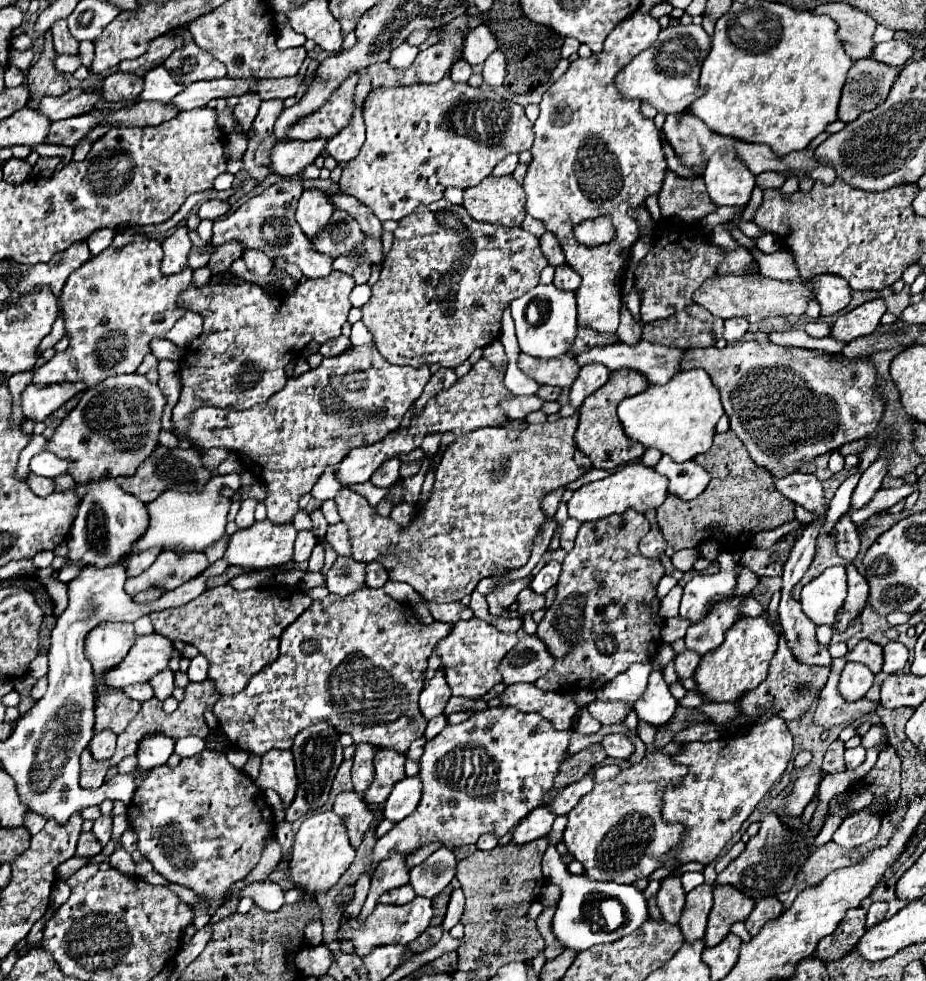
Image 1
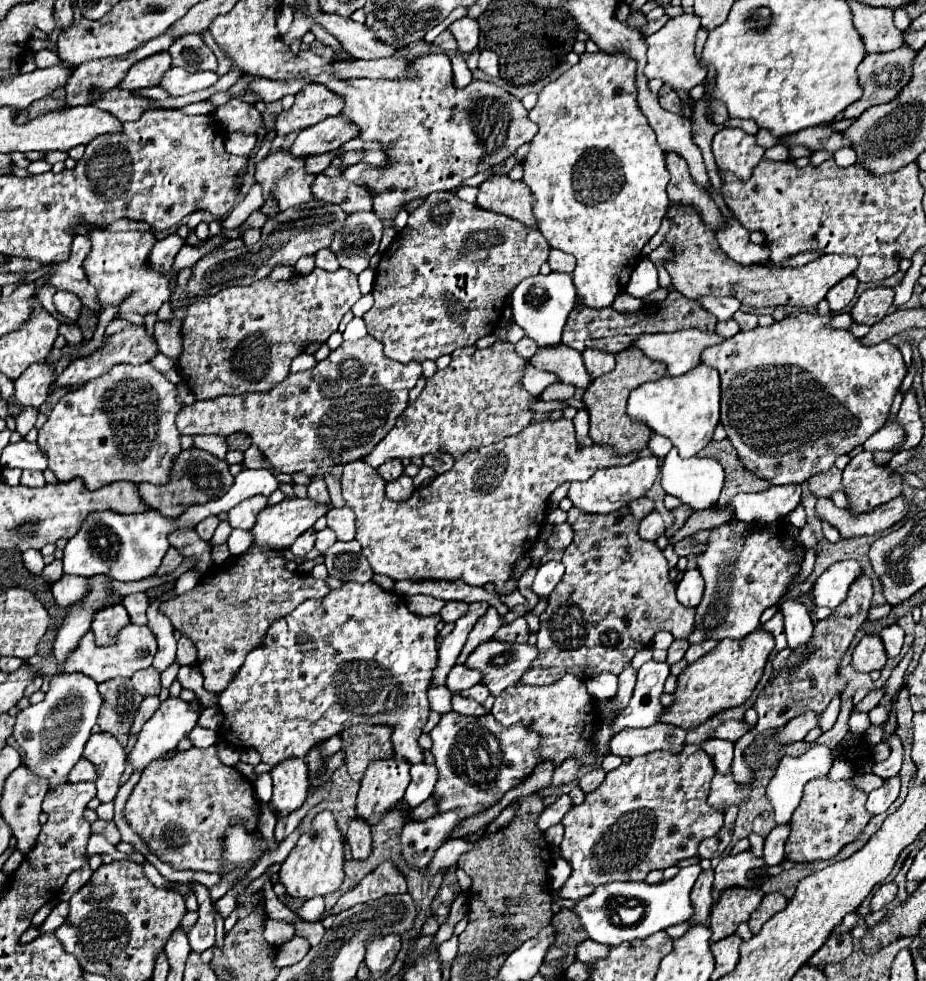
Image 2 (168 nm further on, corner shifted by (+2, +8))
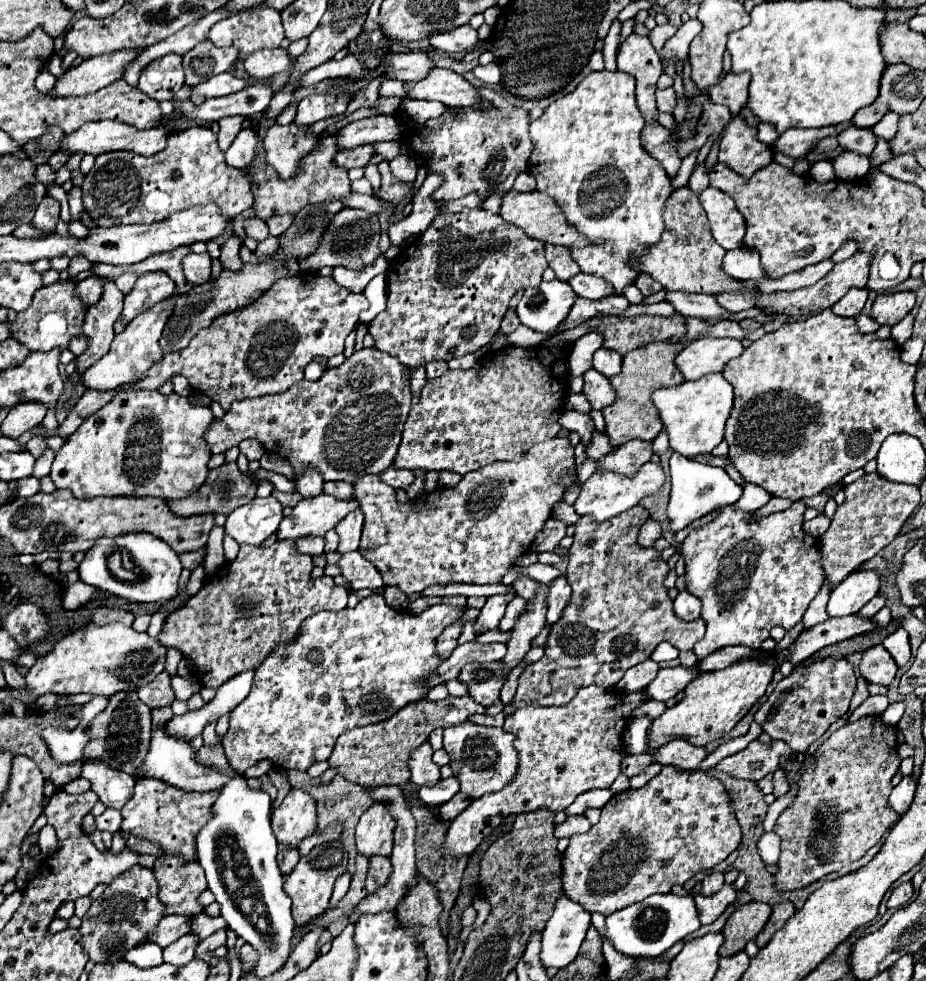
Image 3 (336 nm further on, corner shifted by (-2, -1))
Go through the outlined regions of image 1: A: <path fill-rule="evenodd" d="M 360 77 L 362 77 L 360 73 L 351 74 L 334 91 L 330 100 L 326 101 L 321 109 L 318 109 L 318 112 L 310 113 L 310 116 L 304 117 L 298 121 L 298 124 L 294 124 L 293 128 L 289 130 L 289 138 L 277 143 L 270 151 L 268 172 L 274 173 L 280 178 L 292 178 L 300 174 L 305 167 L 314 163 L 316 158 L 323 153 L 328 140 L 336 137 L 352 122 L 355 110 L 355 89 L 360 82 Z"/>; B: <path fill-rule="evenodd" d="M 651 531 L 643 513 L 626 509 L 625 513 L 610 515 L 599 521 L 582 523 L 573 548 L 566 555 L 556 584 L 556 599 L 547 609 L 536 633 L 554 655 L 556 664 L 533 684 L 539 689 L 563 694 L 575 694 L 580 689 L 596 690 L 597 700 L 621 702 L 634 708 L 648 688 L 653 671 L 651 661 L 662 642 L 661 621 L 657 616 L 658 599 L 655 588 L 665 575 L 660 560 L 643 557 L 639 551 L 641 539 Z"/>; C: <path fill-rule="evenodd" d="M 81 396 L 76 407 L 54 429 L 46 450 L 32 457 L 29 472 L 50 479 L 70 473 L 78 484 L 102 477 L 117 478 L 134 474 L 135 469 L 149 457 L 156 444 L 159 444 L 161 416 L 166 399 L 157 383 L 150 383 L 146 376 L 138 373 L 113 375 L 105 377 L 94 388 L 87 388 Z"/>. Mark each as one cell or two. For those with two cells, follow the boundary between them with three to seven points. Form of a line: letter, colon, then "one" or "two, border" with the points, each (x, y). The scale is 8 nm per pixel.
A: two, border (288, 139), (325, 139), (327, 141)
B: two, border (650, 662), (633, 662), (596, 690)
C: two, border (46, 450), (68, 459), (70, 461), (70, 472)

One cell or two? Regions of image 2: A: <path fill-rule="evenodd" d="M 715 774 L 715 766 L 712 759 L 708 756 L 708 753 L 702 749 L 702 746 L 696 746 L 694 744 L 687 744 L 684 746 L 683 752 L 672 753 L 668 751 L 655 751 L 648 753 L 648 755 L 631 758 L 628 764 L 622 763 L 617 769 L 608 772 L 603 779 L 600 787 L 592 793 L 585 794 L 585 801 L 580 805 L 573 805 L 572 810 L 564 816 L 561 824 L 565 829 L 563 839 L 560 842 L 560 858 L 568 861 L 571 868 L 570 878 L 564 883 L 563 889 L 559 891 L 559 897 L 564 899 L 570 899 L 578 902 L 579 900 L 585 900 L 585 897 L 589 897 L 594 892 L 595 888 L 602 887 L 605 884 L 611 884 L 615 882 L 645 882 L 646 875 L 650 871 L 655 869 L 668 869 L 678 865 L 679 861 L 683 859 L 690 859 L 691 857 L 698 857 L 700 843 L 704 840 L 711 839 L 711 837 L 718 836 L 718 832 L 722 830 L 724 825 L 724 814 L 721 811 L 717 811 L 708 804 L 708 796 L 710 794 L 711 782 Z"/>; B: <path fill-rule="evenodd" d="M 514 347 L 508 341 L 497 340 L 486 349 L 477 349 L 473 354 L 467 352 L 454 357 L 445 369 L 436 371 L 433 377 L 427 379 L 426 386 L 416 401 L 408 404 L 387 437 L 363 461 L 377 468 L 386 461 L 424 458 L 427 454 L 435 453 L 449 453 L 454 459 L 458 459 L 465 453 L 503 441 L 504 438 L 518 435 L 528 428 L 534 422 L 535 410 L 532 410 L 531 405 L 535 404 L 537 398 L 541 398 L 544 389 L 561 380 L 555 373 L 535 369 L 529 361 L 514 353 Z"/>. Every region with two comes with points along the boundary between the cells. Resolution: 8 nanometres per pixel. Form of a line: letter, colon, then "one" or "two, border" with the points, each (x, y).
A: one
B: two, border (528, 363), (522, 375), (522, 384), (536, 398)

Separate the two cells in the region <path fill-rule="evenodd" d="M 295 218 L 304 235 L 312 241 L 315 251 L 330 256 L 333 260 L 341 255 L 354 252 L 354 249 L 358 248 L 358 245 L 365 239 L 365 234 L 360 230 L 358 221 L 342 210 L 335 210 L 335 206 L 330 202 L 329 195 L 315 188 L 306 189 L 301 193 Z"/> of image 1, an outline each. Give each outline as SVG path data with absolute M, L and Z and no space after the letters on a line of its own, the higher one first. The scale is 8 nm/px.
M315 188L306 189L299 196L295 218L304 235L313 241L323 237L334 211L329 195Z
M335 210L333 217L326 225L326 230L321 239L313 240L313 248L331 259L354 252L358 245L365 239L365 234L360 230L358 221L350 214Z

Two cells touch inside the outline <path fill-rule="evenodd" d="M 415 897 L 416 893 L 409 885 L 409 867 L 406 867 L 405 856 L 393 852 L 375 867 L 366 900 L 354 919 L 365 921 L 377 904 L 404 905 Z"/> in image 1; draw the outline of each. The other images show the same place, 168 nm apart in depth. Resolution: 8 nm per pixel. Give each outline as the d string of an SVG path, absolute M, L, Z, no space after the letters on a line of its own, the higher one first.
M393 852L375 867L373 875L371 875L371 887L366 900L364 900L358 916L354 919L365 921L366 917L371 915L376 905L379 904L380 895L406 884L409 884L409 867L406 867L405 856Z
M409 884L395 887L390 891L386 891L383 895L380 895L379 904L384 905L404 905L406 902L413 901L416 893Z

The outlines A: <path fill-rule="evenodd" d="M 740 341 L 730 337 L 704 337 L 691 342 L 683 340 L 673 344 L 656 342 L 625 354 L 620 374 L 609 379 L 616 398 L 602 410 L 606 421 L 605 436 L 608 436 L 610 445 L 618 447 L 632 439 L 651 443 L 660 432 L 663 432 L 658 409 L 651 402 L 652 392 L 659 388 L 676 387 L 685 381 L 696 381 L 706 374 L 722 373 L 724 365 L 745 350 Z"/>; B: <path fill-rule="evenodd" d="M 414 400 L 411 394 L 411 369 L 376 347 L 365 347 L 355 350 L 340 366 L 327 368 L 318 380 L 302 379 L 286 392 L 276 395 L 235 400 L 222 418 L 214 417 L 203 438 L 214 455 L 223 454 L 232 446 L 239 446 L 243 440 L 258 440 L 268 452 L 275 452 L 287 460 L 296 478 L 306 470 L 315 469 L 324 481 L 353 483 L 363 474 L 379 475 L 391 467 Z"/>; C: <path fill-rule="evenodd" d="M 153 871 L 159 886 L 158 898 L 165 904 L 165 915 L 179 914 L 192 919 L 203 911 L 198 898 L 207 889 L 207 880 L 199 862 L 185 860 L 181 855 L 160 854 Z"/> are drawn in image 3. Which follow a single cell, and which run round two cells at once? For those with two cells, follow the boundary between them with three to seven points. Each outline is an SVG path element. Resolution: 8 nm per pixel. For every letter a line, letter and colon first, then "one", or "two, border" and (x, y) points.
A: two, border (687, 341), (675, 354), (673, 360), (685, 380)
B: one
C: one

